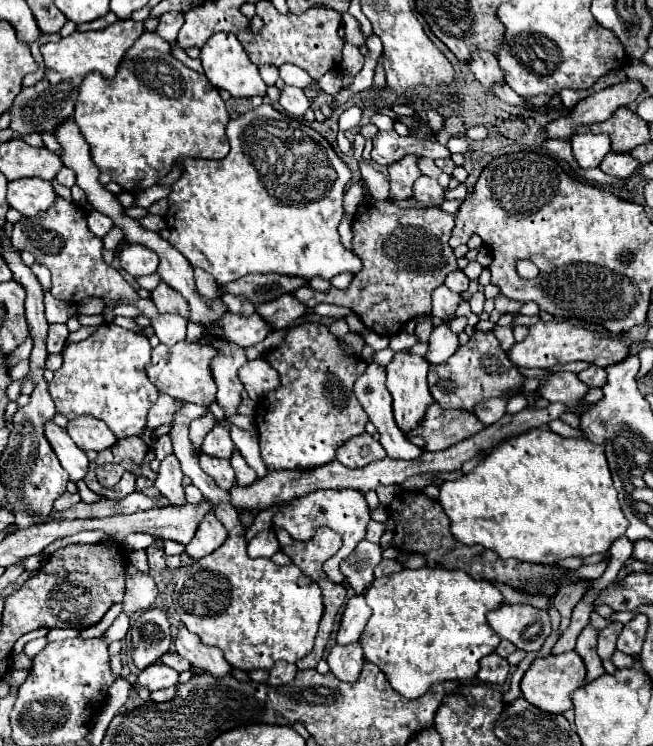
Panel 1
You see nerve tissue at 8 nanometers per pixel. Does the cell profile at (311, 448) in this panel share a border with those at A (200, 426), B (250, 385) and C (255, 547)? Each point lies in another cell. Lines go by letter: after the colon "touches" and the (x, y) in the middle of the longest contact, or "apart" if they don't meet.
A: apart
B: touches (278, 379)
C: apart

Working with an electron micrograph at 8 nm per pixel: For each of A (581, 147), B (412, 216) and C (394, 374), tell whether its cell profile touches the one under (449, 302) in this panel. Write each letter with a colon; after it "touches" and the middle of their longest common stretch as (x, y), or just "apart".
A: apart
B: touches (430, 297)
C: apart

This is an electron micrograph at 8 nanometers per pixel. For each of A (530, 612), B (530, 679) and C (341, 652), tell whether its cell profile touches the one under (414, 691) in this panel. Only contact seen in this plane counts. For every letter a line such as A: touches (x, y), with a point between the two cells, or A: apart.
A: touches (489, 624)
B: apart
C: touches (362, 650)

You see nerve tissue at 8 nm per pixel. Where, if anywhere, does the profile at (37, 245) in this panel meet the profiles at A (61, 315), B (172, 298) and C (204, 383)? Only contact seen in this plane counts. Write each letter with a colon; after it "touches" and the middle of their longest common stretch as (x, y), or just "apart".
A: touches (61, 299)
B: touches (167, 312)
C: touches (172, 344)

